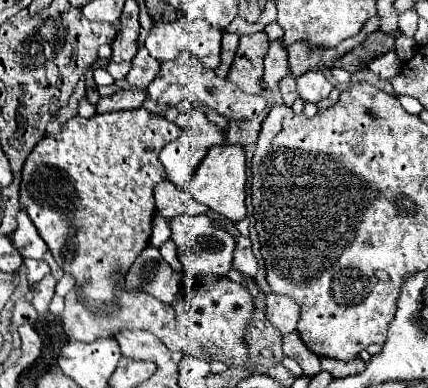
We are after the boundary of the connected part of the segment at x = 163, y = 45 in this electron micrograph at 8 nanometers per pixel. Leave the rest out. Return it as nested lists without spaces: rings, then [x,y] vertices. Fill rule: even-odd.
[[[180,17],[174,23],[156,23],[150,29],[150,35],[144,41],[144,47],[150,51],[150,55],[158,61],[170,61],[182,55],[184,51],[194,53],[204,65],[210,69],[216,69],[220,63],[220,41],[222,41],[222,29],[214,29],[212,25],[206,25],[206,21],[190,19],[190,17]]]

